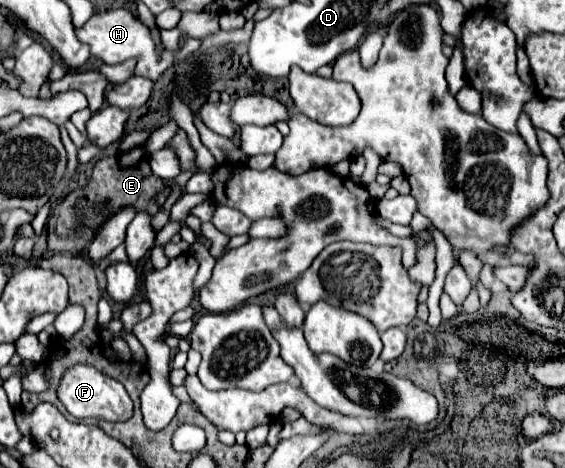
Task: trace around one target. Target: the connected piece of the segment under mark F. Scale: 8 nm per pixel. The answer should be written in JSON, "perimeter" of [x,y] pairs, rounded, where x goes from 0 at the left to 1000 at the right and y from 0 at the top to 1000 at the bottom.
{"perimeter":[[[136,778],[136,782],[122,786],[108,812],[101,842],[104,842],[104,855],[115,863],[115,872],[122,876],[122,885],[129,885],[140,897],[186,893],[196,902],[211,902],[211,897],[228,897],[235,889],[235,859],[232,859],[228,842],[221,838],[218,821],[204,816],[200,808],[193,808],[186,799],[168,795],[161,782]]]}

